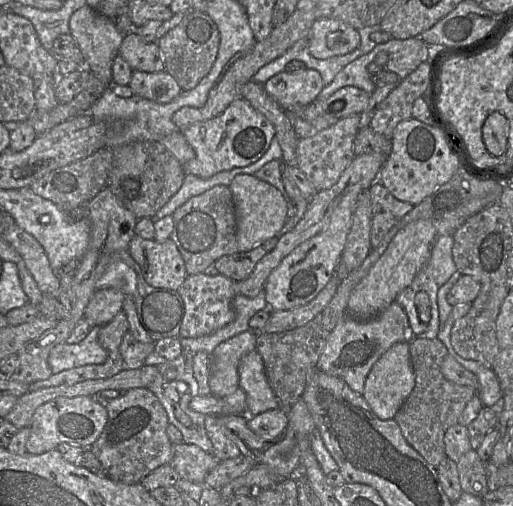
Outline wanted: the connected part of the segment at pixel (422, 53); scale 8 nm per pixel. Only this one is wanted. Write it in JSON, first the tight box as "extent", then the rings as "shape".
{"extent":[374,36,429,79],"shape":[[[419,36],[405,40],[392,38],[386,43],[377,44],[375,47],[374,59],[379,52],[386,52],[388,62],[385,68],[396,73],[400,79],[406,78],[429,58],[429,45]]]}

